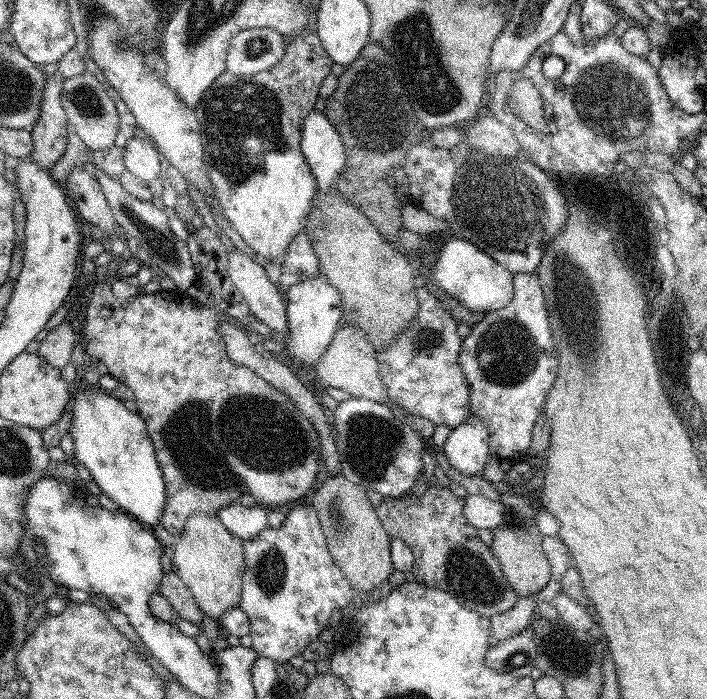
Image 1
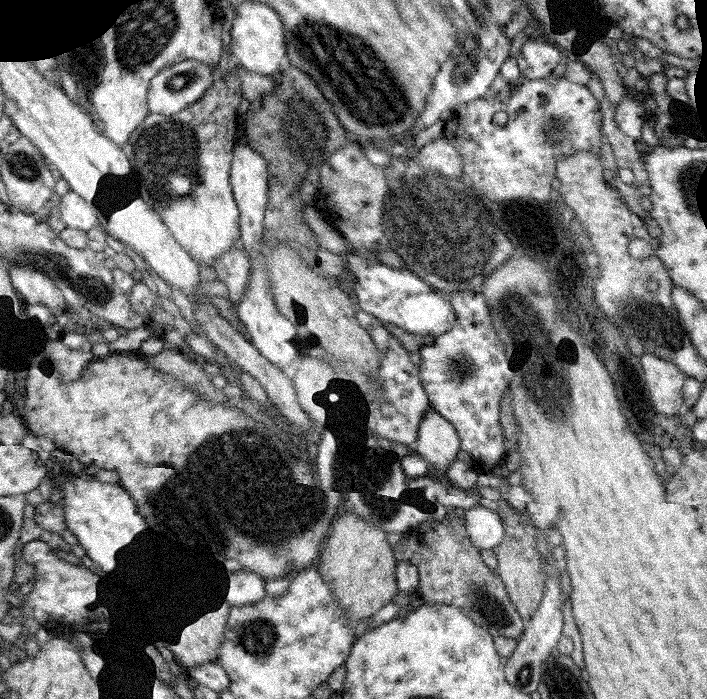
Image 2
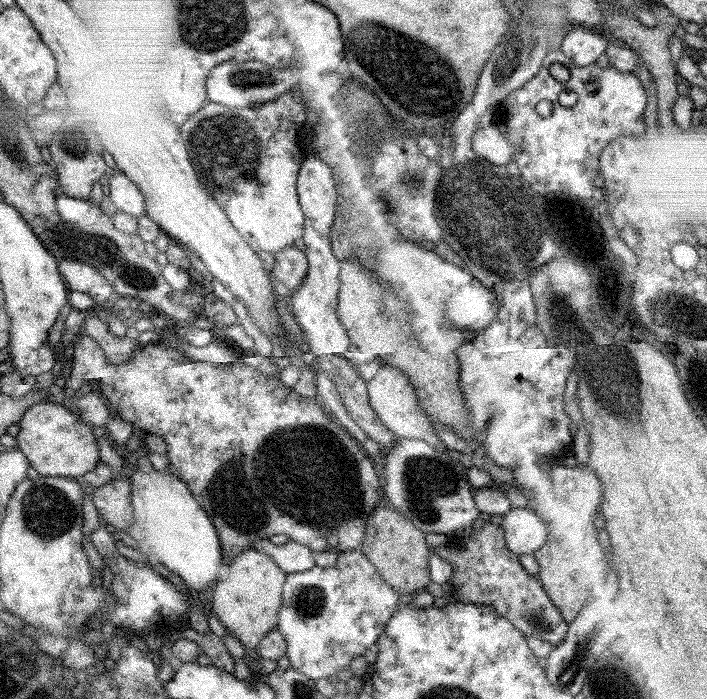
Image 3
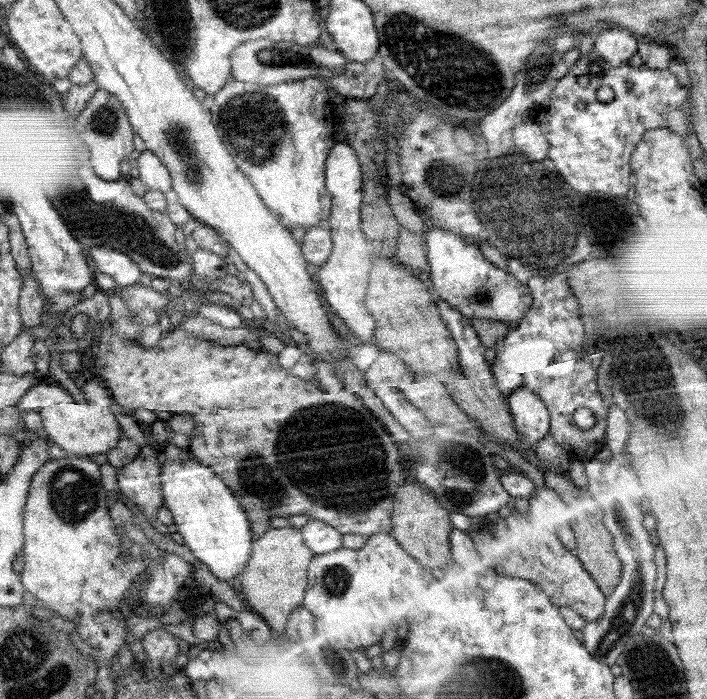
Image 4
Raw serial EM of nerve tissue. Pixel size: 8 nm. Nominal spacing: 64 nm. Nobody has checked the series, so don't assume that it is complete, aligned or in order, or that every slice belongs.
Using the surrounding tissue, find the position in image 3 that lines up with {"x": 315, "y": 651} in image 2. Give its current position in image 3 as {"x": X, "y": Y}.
{"x": 357, "y": 620}

